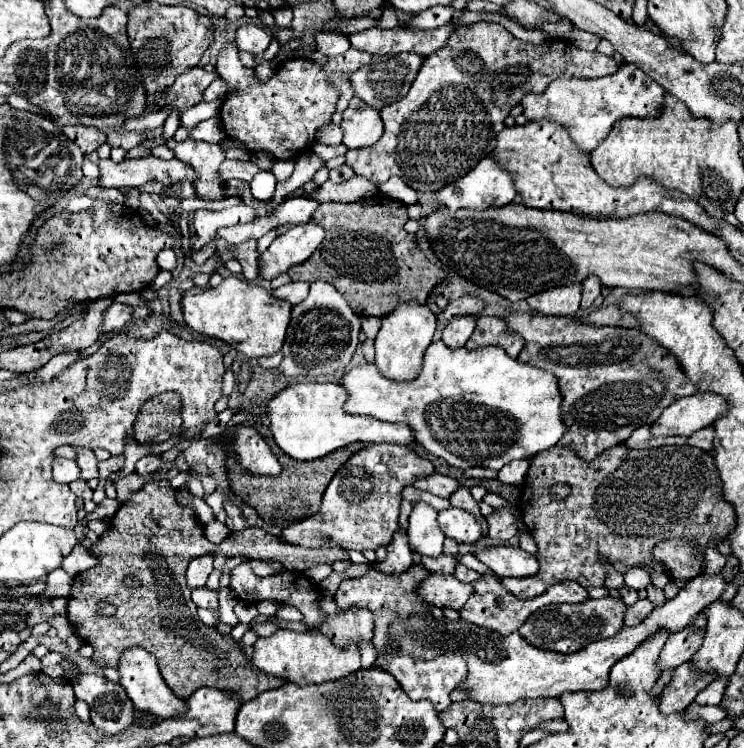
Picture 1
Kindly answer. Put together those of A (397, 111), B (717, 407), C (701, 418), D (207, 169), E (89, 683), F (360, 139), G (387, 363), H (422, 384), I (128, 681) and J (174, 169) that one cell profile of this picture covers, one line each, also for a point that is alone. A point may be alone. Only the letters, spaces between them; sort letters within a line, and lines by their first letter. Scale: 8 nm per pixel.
A
B C
D
E
F
G
H
I
J

